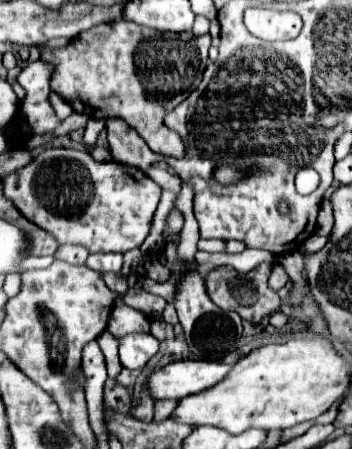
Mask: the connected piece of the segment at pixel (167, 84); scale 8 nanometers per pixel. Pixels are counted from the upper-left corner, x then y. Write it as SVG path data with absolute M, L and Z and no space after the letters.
M111 22L99 24L91 30L81 32L63 48L45 48L41 52L41 60L53 66L51 88L61 94L65 102L79 114L87 118L123 118L129 126L133 126L149 144L153 152L163 156L183 158L185 144L179 134L175 138L165 138L157 134L163 128L163 116L173 110L179 102L183 102L203 80L203 72L207 68L207 50L211 46L211 36L195 36L193 32L159 32L145 26L137 26L135 22Z

